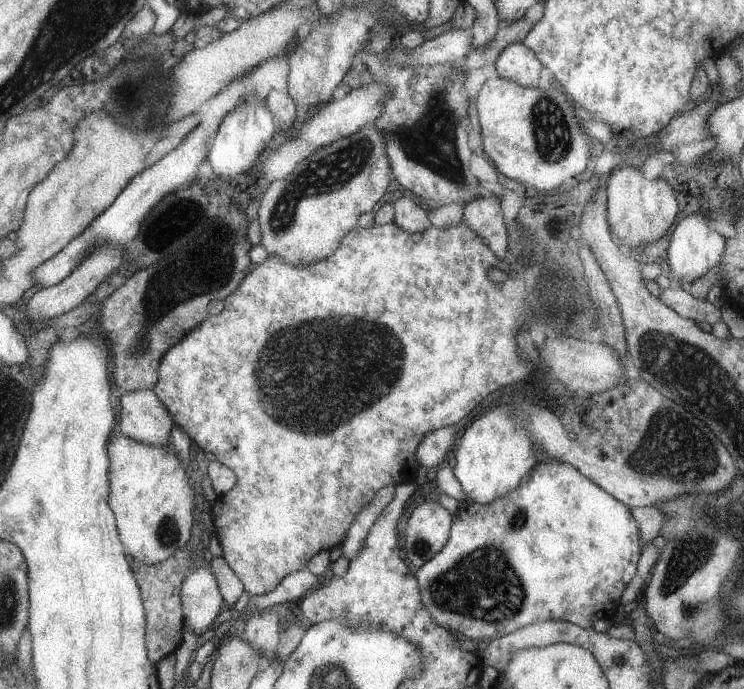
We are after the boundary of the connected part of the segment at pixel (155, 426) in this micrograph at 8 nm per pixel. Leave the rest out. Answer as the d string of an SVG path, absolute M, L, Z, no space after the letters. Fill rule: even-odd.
M129 390L125 394L117 395L117 402L119 403L119 424L117 431L135 442L143 442L147 446L168 446L169 430L173 425L173 420L167 408L153 390Z

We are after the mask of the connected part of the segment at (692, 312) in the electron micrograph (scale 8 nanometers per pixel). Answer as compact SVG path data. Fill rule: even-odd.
M670 288L660 289L659 302L671 308L679 316L696 324L715 324L720 320L720 308L707 301L695 300L688 290Z

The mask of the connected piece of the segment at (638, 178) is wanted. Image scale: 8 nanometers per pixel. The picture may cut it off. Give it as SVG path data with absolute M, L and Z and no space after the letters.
M631 166L615 168L606 186L606 221L612 235L627 249L647 256L653 242L657 242L669 228L677 214L675 194L665 179L647 180L641 169Z

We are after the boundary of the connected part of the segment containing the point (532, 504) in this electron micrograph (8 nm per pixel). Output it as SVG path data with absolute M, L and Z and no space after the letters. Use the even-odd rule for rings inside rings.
M541 460L533 468L527 482L518 485L505 496L491 500L487 504L468 501L460 503L451 519L450 538L447 539L442 550L427 560L426 563L423 563L415 573L415 576L417 576L415 580L417 580L419 589L419 600L421 600L423 606L427 604L427 612L435 620L435 624L439 624L441 628L445 628L449 632L455 632L463 639L475 642L485 639L498 639L500 636L517 631L519 627L523 628L533 624L535 620L541 620L541 622L543 620L560 620L575 624L579 628L589 628L599 618L611 620L615 614L619 596L621 596L625 584L631 580L631 576L635 572L635 562L637 562L639 552L641 552L639 542L637 542L637 522L629 514L627 507L626 504L621 504L621 501L615 500L615 497L611 496L610 493L605 492L581 475L579 469L571 466L569 461Z

